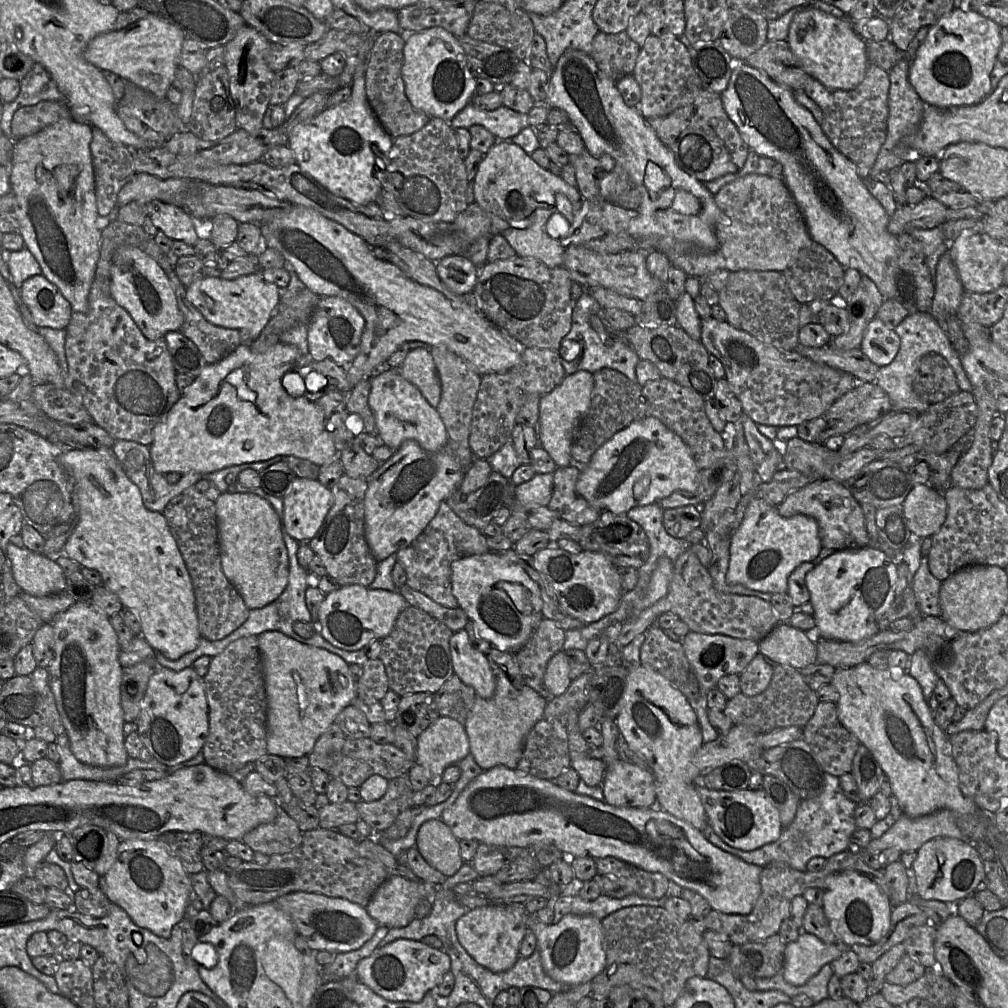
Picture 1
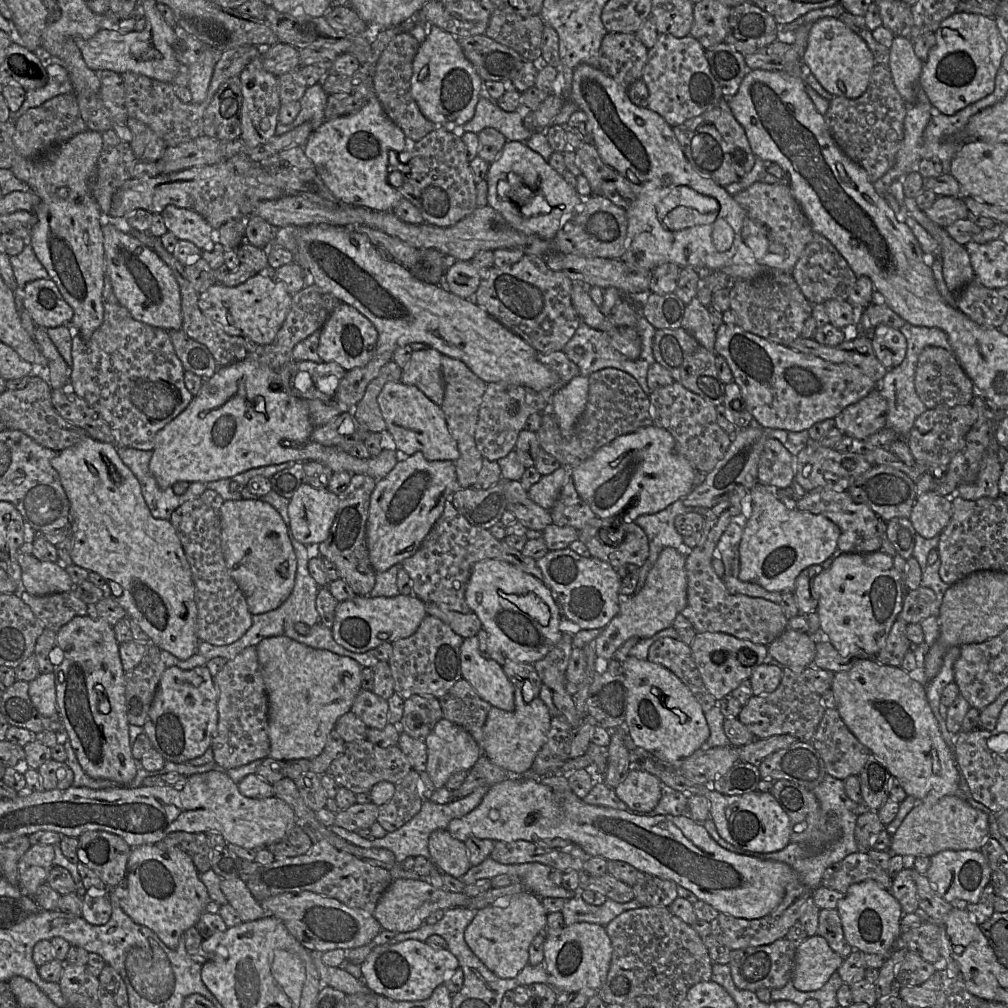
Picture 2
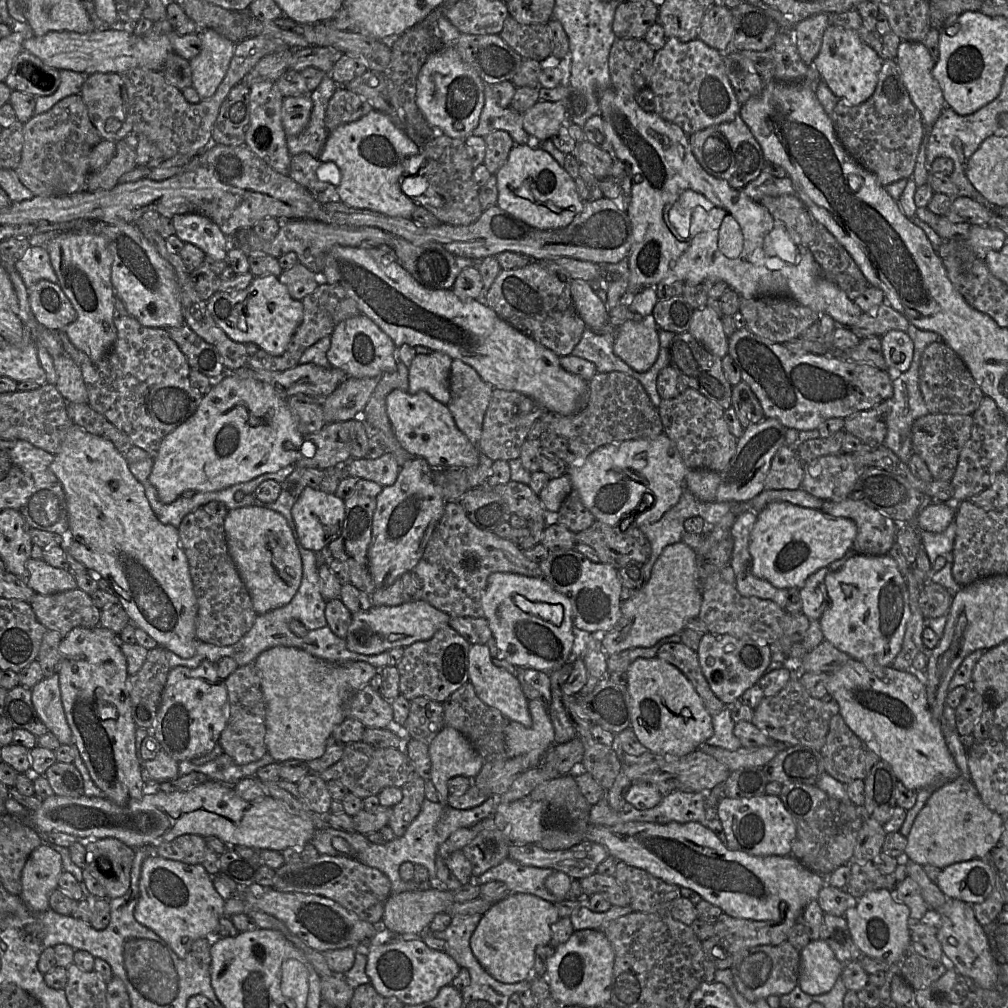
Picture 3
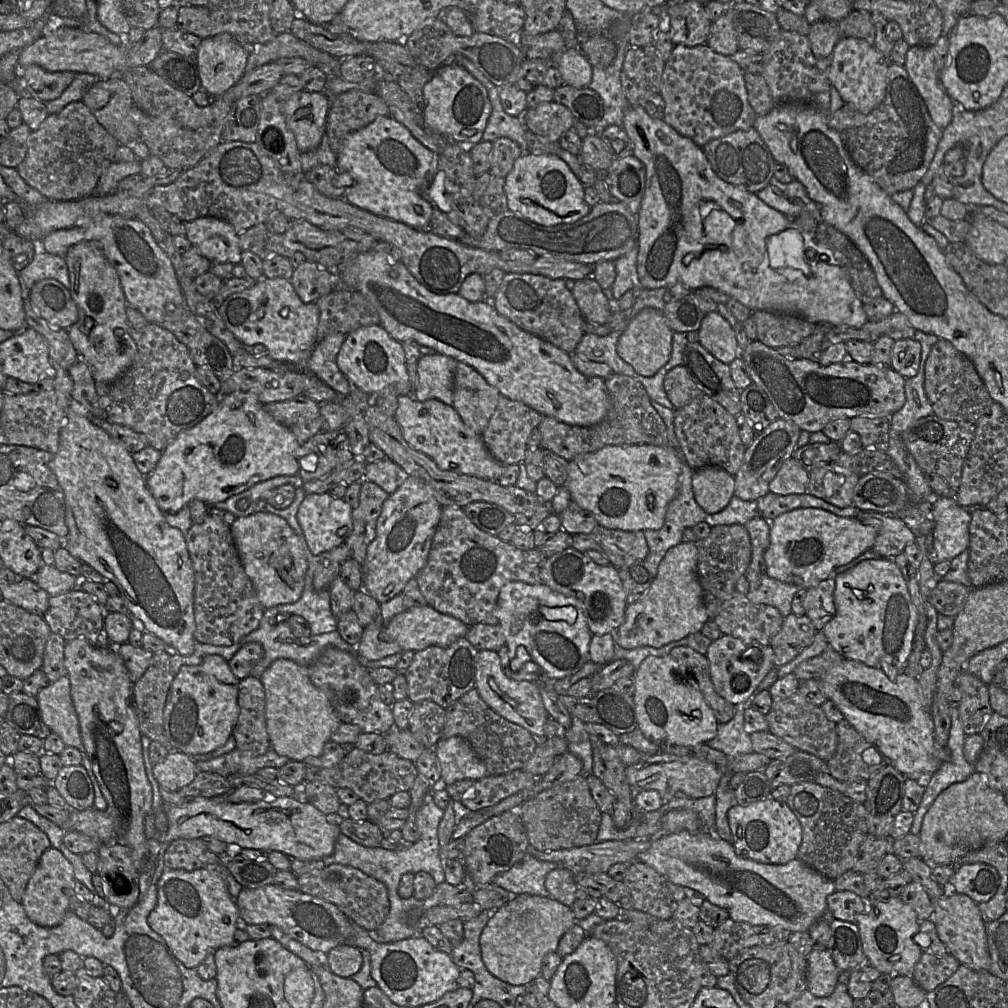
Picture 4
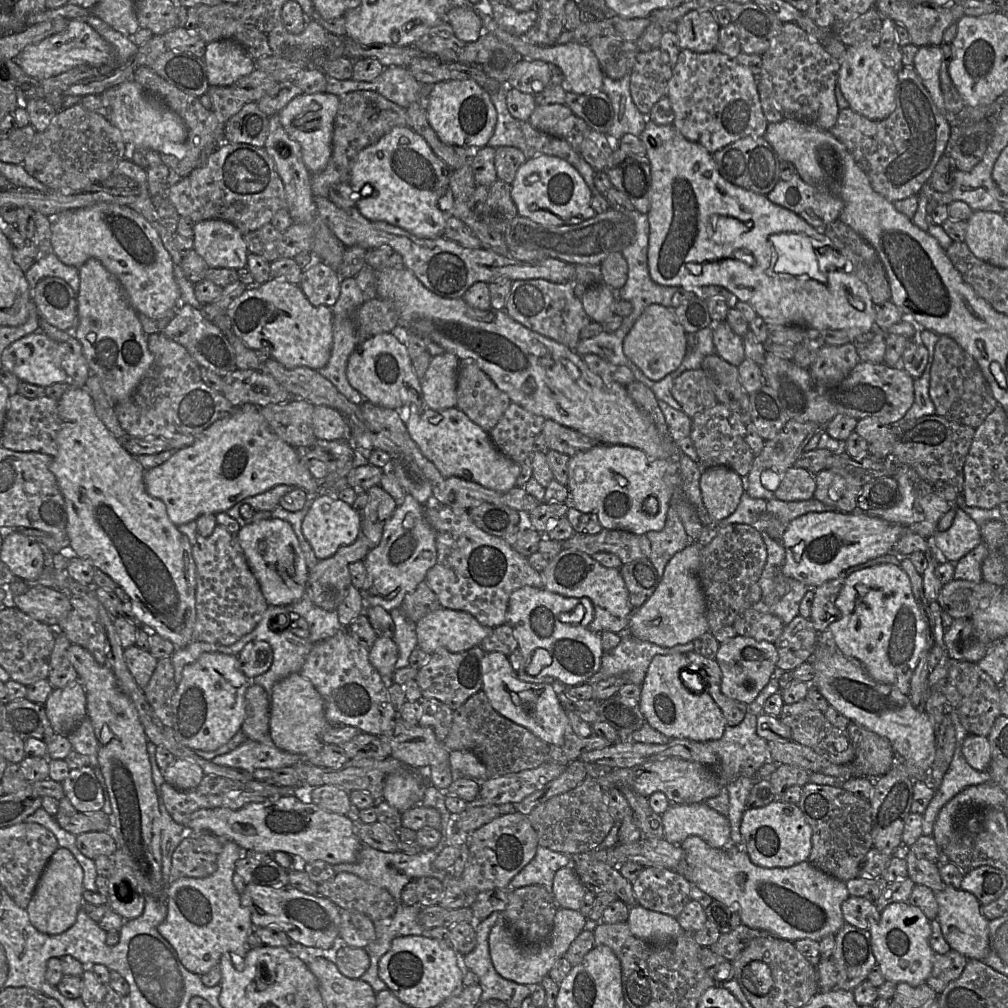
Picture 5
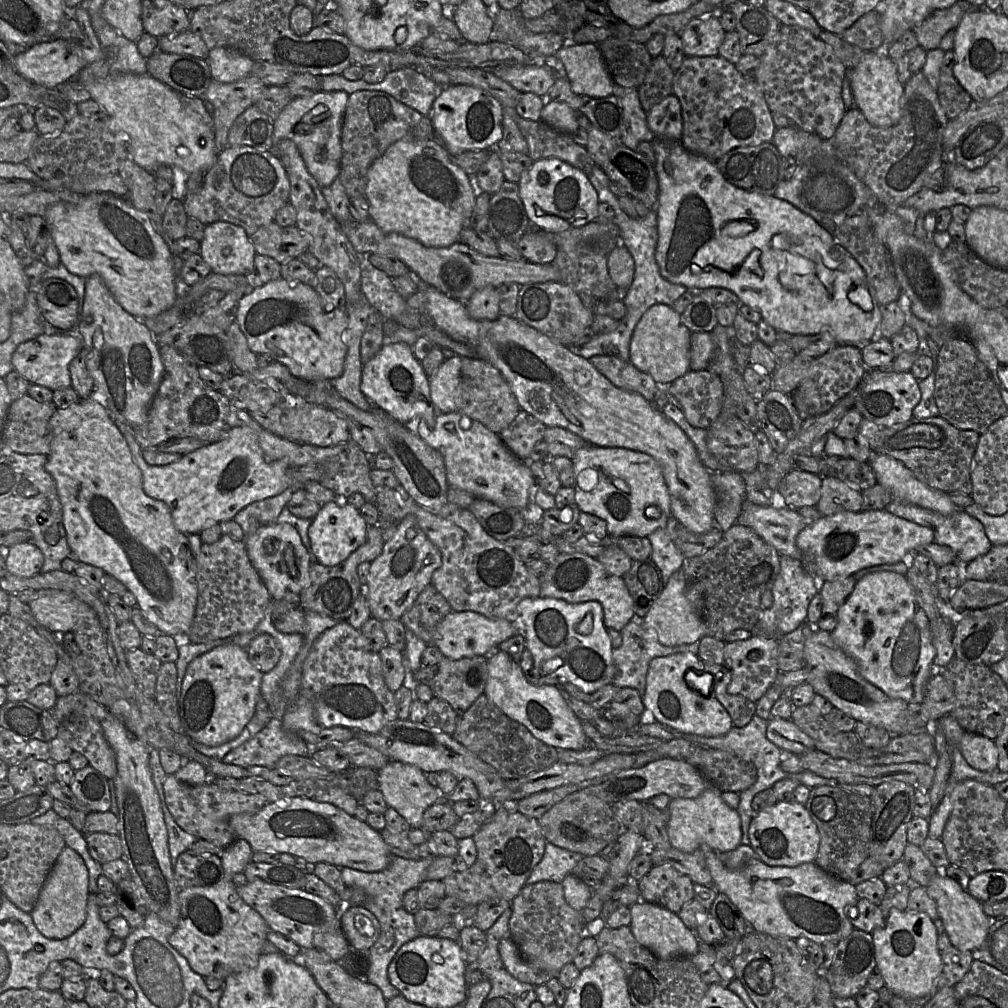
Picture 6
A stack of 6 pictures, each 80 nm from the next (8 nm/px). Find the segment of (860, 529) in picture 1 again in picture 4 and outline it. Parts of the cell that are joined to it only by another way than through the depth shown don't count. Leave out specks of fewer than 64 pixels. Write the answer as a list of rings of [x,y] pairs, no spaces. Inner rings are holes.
[[[877,512],[872,516],[879,521],[878,533],[872,550],[881,557],[901,554],[907,545],[915,543],[916,536],[897,516]]]

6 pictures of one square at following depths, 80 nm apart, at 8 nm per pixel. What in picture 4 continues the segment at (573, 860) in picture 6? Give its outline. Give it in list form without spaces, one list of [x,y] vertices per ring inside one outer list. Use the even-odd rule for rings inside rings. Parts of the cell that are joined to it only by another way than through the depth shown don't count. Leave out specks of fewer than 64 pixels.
[[[527,853],[511,869],[492,880],[495,884],[515,895],[528,894],[551,898],[545,887],[546,876],[560,865],[555,862],[541,861]]]

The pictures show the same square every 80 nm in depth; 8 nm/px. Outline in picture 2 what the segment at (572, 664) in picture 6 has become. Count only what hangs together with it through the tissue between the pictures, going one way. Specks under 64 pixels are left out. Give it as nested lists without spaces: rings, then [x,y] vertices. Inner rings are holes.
[[[498,559],[477,562],[471,571],[465,591],[465,599],[472,612],[477,615],[488,634],[489,652],[500,652],[510,660],[534,664],[543,659],[562,637],[560,623],[563,614],[550,588],[536,577]]]

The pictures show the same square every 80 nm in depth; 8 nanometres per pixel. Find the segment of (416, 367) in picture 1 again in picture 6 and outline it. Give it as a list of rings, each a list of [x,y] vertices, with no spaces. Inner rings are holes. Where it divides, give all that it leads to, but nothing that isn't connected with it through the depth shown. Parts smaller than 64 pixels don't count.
[[[449,353],[434,376],[430,376],[430,397],[436,412],[450,413],[460,409],[461,358]]]

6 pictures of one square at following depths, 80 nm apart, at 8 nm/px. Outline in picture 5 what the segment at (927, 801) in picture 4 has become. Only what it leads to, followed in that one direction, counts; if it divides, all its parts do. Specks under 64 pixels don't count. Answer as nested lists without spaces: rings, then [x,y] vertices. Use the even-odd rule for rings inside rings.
[[[956,708],[948,709],[955,730],[955,750],[950,766],[945,773],[941,785],[935,790],[934,795],[924,812],[922,820],[922,835],[932,836],[934,823],[940,810],[959,792],[971,785],[991,781],[988,771],[979,771],[972,768],[965,760],[962,753],[962,744],[969,733],[962,726]]]

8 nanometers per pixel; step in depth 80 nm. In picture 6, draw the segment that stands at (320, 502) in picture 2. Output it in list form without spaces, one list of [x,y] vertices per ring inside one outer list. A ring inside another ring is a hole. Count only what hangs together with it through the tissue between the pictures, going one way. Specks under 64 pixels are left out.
[[[342,498],[321,506],[308,529],[311,548],[317,562],[324,566],[337,566],[345,561],[365,541],[368,525],[359,510]]]

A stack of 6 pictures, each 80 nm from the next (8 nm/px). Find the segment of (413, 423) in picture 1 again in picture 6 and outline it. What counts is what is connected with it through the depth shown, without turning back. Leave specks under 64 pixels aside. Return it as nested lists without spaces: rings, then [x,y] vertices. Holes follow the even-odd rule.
[[[438,411],[435,419],[433,428],[420,419],[416,434],[441,455],[450,486],[502,507],[524,509],[533,502],[534,489],[538,484],[536,479],[528,465],[510,452],[498,434],[471,420],[461,411]]]

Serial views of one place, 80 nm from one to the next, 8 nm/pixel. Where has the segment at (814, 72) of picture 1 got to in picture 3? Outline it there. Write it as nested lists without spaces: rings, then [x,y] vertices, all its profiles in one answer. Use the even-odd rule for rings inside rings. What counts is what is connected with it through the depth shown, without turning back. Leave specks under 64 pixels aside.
[[[830,25],[824,32],[813,66],[838,99],[850,105],[859,105],[874,93],[883,63],[884,60],[861,39],[857,31]]]

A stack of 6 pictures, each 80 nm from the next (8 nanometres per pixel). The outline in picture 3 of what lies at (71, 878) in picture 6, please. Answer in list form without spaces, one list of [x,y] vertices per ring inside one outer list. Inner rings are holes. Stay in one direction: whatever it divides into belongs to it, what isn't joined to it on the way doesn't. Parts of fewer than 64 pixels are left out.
[[[43,843],[29,856],[22,871],[20,898],[32,912],[50,909],[49,895],[58,888],[58,880],[64,871],[60,854]]]

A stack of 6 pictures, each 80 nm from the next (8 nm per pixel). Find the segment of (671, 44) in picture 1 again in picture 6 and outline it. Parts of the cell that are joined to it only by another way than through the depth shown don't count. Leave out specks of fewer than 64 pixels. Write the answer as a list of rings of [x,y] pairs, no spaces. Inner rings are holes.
[[[686,56],[673,77],[673,95],[681,104],[681,144],[692,153],[716,162],[739,147],[771,142],[776,127],[755,80],[746,79],[734,64],[717,56]]]

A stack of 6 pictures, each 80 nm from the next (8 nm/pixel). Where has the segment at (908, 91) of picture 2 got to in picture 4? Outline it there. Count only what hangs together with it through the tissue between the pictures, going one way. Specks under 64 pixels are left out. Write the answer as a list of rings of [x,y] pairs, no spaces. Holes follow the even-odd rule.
[[[910,46],[904,68],[925,101],[933,122],[944,129],[953,116],[953,100],[941,85],[935,70],[935,55],[932,46]]]

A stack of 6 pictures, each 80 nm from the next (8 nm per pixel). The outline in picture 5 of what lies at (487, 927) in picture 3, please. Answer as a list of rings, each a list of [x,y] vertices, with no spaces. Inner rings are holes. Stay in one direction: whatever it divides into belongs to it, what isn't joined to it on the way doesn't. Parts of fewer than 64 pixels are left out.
[[[559,908],[548,939],[538,945],[530,945],[519,939],[505,919],[499,920],[490,930],[488,938],[493,966],[500,976],[517,984],[540,984],[555,963],[564,958],[571,943],[585,929],[586,923],[587,918],[579,910]]]

